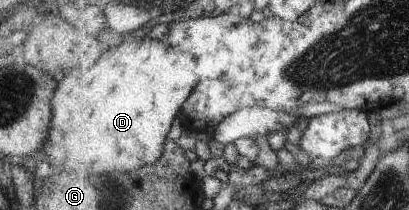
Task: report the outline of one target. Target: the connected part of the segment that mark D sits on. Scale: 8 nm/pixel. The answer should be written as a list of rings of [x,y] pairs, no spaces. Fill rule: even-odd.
[[[109,38],[109,46],[106,48],[105,54],[99,63],[92,66],[79,66],[70,68],[57,76],[55,88],[50,96],[50,125],[47,131],[45,142],[42,144],[41,152],[42,159],[47,161],[51,167],[60,168],[63,171],[78,173],[79,175],[101,176],[103,172],[113,174],[113,172],[131,172],[131,170],[139,170],[143,166],[155,164],[166,151],[167,134],[173,128],[175,118],[179,118],[182,112],[182,106],[190,98],[191,93],[199,84],[199,77],[196,73],[196,60],[187,53],[181,52],[171,45],[167,44],[165,40],[135,40],[135,42],[127,42],[124,38],[115,39]]]

